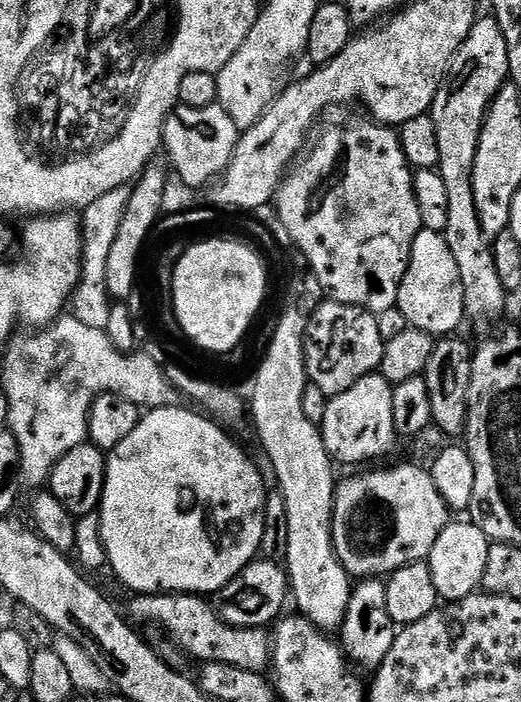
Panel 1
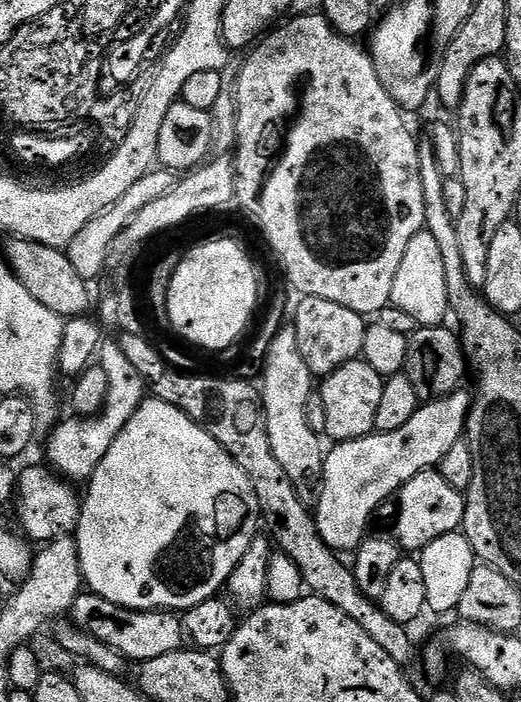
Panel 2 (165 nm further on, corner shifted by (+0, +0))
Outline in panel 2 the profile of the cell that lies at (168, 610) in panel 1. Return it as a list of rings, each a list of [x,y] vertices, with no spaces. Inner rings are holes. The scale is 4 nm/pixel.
[[[85,591],[72,603],[71,623],[83,632],[89,632],[98,642],[110,646],[119,652],[125,661],[143,662],[150,658],[162,658],[162,654],[181,651],[182,620],[171,610],[139,612],[133,608],[123,608],[114,602],[106,602],[106,598]]]

